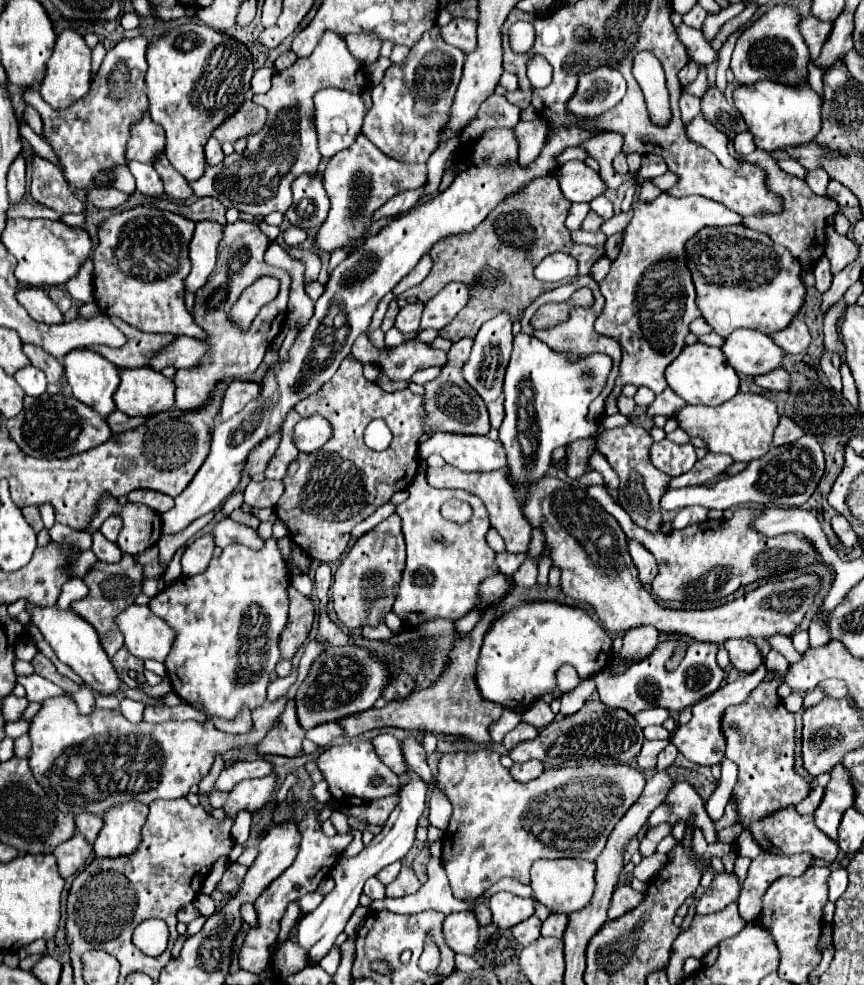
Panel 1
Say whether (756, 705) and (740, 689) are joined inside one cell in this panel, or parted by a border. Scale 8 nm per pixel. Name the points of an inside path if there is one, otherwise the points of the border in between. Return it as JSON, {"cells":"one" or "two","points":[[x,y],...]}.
{"cells":"two","points":[[726,751],[726,740],[723,732],[724,713],[729,708],[735,708],[735,706],[744,704],[744,701],[748,700],[750,693],[768,675]]}

